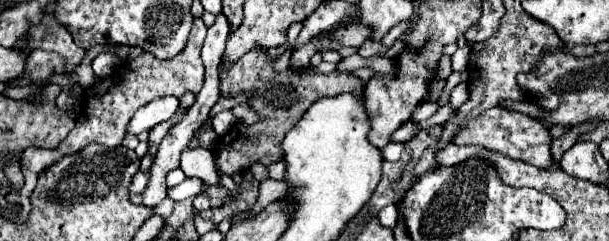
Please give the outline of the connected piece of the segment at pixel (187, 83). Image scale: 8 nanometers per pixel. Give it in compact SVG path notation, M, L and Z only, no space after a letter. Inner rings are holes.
M194 18L194 26L190 30L190 38L186 48L176 54L170 60L158 60L152 52L142 52L140 56L136 56L134 60L130 60L124 68L120 68L116 74L108 76L108 78L94 78L94 84L86 88L84 92L84 106L82 106L82 114L76 120L76 128L74 132L68 134L68 138L56 148L56 150L42 150L42 148L26 148L22 152L22 164L26 164L26 168L22 168L26 184L22 188L20 196L20 204L24 208L28 208L28 196L32 192L34 178L46 170L50 164L54 164L56 160L60 160L64 154L74 154L78 150L82 150L86 144L90 142L100 142L106 144L110 148L120 146L124 136L126 136L126 128L136 110L146 106L146 102L158 100L162 96L176 96L180 98L186 92L198 92L204 84L204 65L201 59L201 50L206 37L208 27L202 22L201 18Z

